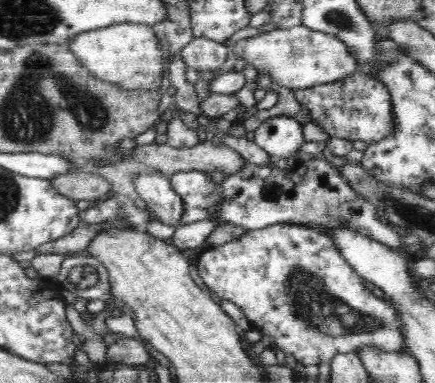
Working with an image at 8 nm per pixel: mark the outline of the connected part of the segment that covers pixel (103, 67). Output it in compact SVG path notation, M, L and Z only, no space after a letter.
M120 22L110 27L84 31L83 34L79 34L78 37L72 39L68 46L75 52L84 66L88 68L91 75L95 75L98 79L120 84L120 87L129 90L159 91L160 87L162 87L162 68L165 59L163 57L163 48L160 47L160 40L155 35L156 29L156 27L145 23Z

